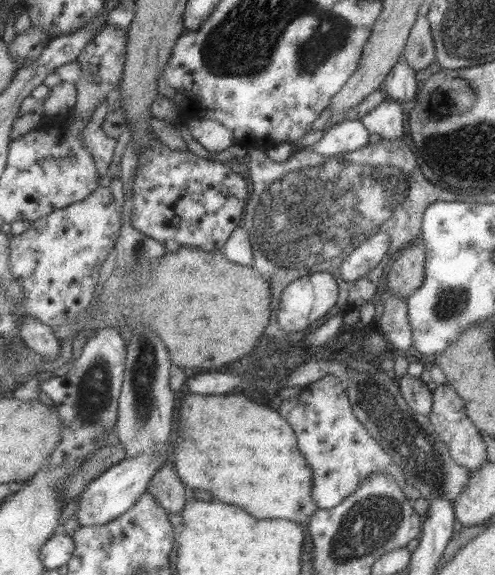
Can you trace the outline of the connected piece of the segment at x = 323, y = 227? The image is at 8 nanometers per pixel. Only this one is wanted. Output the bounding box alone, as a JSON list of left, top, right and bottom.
[240,138,465,341]

